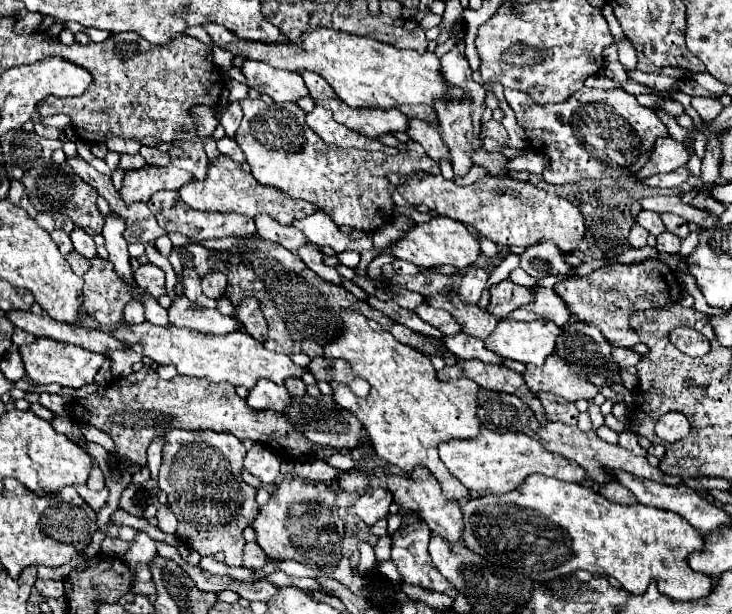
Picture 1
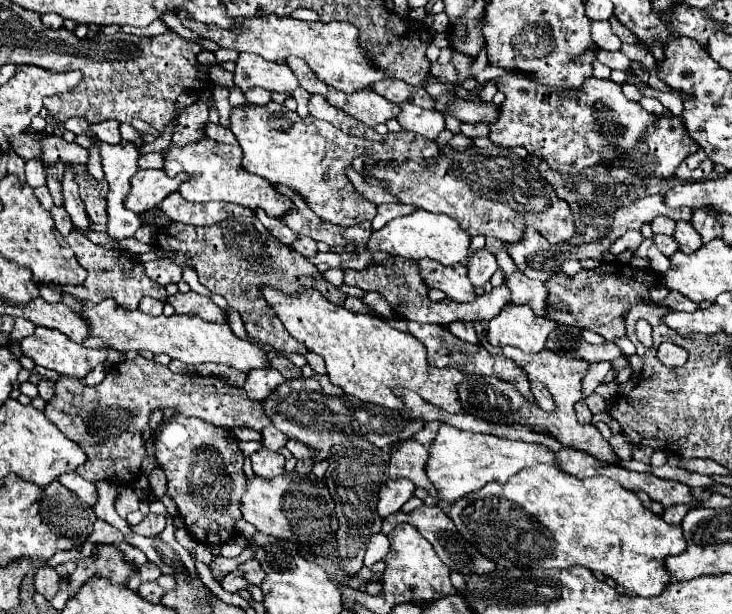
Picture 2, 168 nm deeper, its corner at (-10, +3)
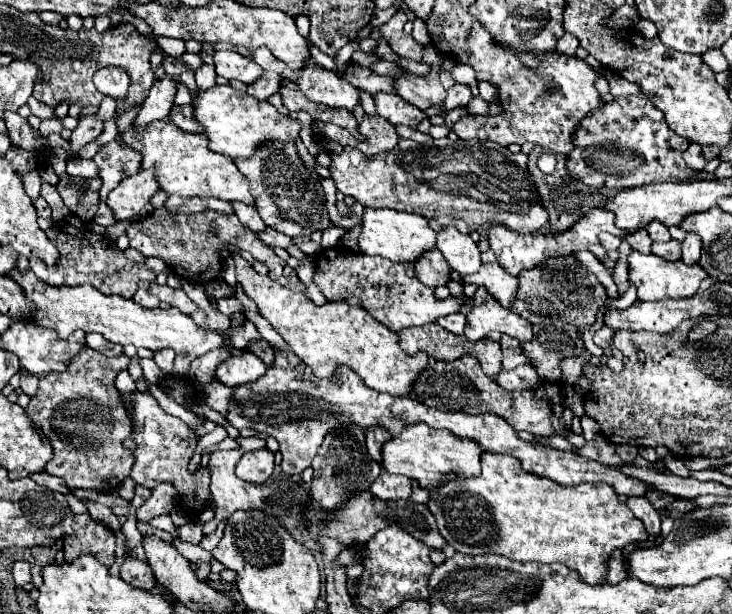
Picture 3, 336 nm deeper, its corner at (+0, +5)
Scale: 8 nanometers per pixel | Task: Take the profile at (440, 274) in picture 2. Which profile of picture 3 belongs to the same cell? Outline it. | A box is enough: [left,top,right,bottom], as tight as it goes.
[415,247,449,287]

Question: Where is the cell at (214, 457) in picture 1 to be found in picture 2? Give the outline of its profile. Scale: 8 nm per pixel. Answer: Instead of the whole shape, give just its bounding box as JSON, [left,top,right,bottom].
[155,415,247,547]

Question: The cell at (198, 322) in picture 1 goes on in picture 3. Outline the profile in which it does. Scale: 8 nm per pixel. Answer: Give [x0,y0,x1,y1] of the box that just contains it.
[161,285,197,313]

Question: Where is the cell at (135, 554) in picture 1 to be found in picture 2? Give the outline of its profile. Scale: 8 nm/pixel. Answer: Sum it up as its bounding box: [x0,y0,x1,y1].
[133,515,165,537]

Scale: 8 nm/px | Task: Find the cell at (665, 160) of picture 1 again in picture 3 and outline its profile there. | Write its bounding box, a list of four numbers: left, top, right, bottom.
[567,95,693,191]

